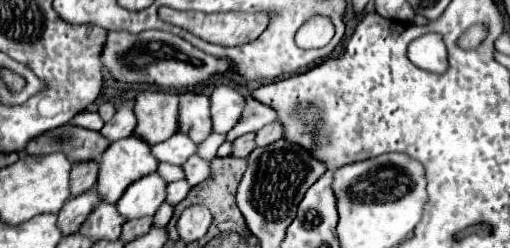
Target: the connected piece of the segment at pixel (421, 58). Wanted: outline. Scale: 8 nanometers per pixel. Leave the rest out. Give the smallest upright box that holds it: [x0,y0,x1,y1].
[409,34,447,72]

